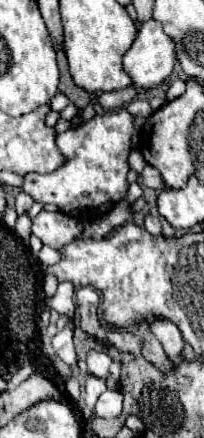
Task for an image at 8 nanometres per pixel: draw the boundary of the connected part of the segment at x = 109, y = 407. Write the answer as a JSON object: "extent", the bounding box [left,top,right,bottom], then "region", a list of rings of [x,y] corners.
{"extent":[95,388,123,418],"region":[[[119,388],[105,390],[95,404],[95,414],[101,418],[117,418],[121,416],[121,410],[123,410],[123,394],[119,392]]]}

